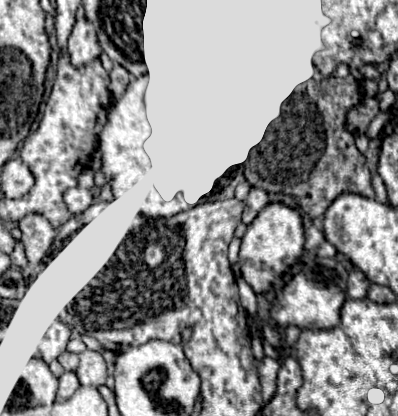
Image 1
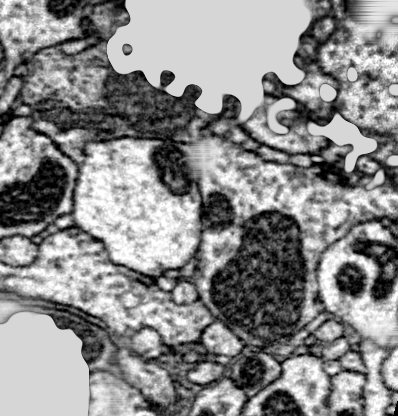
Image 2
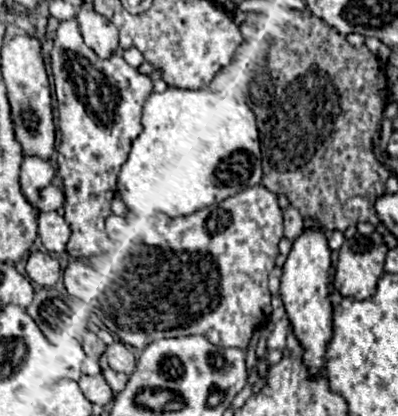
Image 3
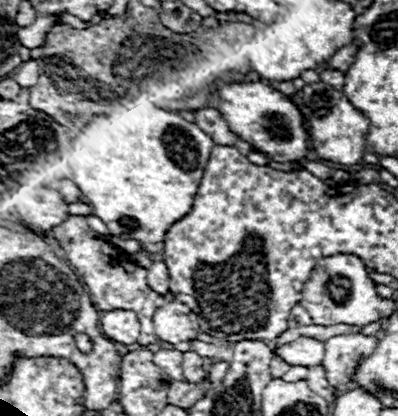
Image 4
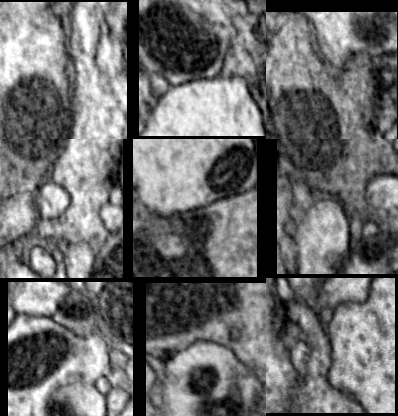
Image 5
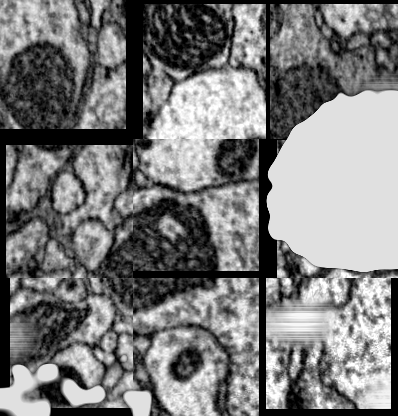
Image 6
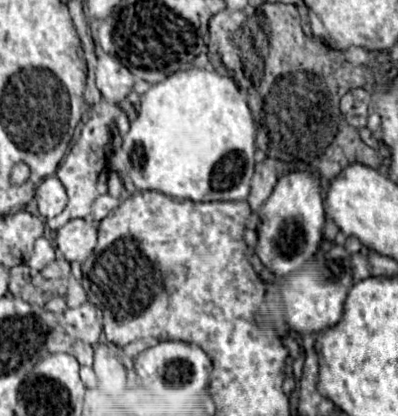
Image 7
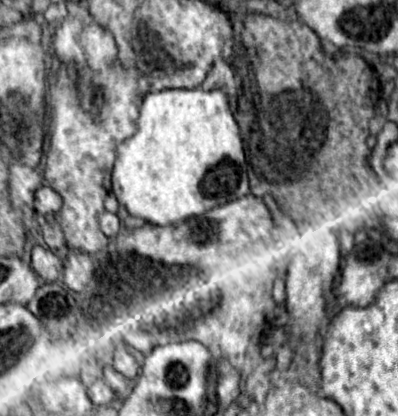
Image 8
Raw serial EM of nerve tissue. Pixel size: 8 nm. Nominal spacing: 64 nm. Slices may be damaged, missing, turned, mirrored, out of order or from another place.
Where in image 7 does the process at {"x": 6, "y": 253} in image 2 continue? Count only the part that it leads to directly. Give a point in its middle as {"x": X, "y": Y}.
{"x": 115, "y": 83}

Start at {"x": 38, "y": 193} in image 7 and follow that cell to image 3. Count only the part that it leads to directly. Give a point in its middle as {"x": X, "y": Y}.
{"x": 52, "y": 200}

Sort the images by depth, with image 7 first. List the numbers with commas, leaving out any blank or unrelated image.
7, 4, 6, 1, 5, 2, 8, 3

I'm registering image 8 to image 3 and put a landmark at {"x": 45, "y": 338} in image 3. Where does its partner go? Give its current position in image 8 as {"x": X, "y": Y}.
{"x": 40, "y": 332}

